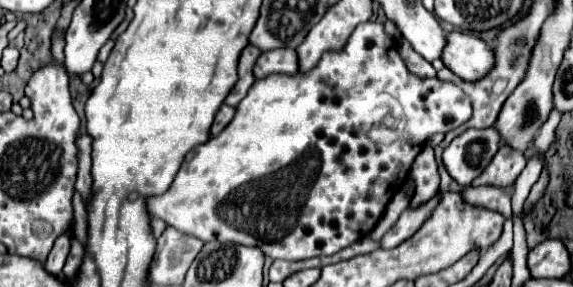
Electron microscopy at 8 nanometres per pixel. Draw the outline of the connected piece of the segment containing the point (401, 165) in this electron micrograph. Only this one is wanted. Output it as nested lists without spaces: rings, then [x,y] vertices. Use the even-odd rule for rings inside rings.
[[[367,21],[365,25],[359,25],[353,31],[353,35],[349,37],[349,41],[347,41],[347,45],[345,45],[345,49],[341,53],[325,53],[325,57],[321,57],[319,65],[315,69],[311,69],[309,73],[269,75],[265,79],[255,81],[253,87],[249,89],[247,97],[237,105],[237,113],[235,113],[233,121],[217,137],[211,137],[207,143],[197,145],[185,157],[185,161],[183,161],[183,165],[181,165],[175,181],[171,183],[171,187],[163,195],[147,197],[147,201],[145,201],[147,203],[147,213],[153,219],[161,219],[167,225],[173,225],[177,231],[193,235],[193,237],[197,237],[201,241],[219,239],[219,241],[237,241],[237,243],[243,243],[243,245],[257,245],[257,247],[263,249],[263,253],[267,253],[273,259],[299,261],[299,259],[311,259],[311,257],[317,257],[317,255],[333,255],[333,253],[337,253],[337,249],[343,249],[343,247],[351,245],[353,241],[359,241],[361,237],[365,237],[375,227],[375,223],[383,215],[383,211],[385,211],[387,203],[391,201],[391,197],[403,187],[405,179],[409,177],[411,163],[417,157],[417,153],[423,149],[423,143],[427,141],[427,137],[433,135],[433,133],[453,131],[459,125],[463,125],[469,117],[471,117],[471,103],[469,103],[469,97],[465,97],[465,93],[463,93],[461,87],[457,87],[453,83],[439,81],[437,77],[435,79],[421,79],[421,77],[411,75],[407,71],[403,59],[399,57],[395,41],[385,35],[383,25],[377,23],[377,21],[375,23]],[[369,93],[371,95],[387,93],[389,97],[393,97],[399,103],[401,113],[397,115],[397,111],[393,111],[391,115],[395,115],[397,119],[407,119],[407,129],[401,131],[401,133],[399,131],[391,131],[391,133],[397,133],[395,139],[385,141],[385,139],[373,139],[373,137],[369,137],[369,131],[375,125],[383,125],[381,121],[385,117],[381,113],[369,113]]]

